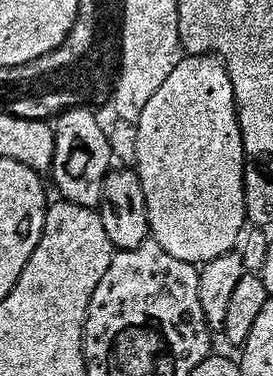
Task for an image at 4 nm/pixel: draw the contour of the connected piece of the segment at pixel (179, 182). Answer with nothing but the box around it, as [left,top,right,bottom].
[134,53,246,265]

